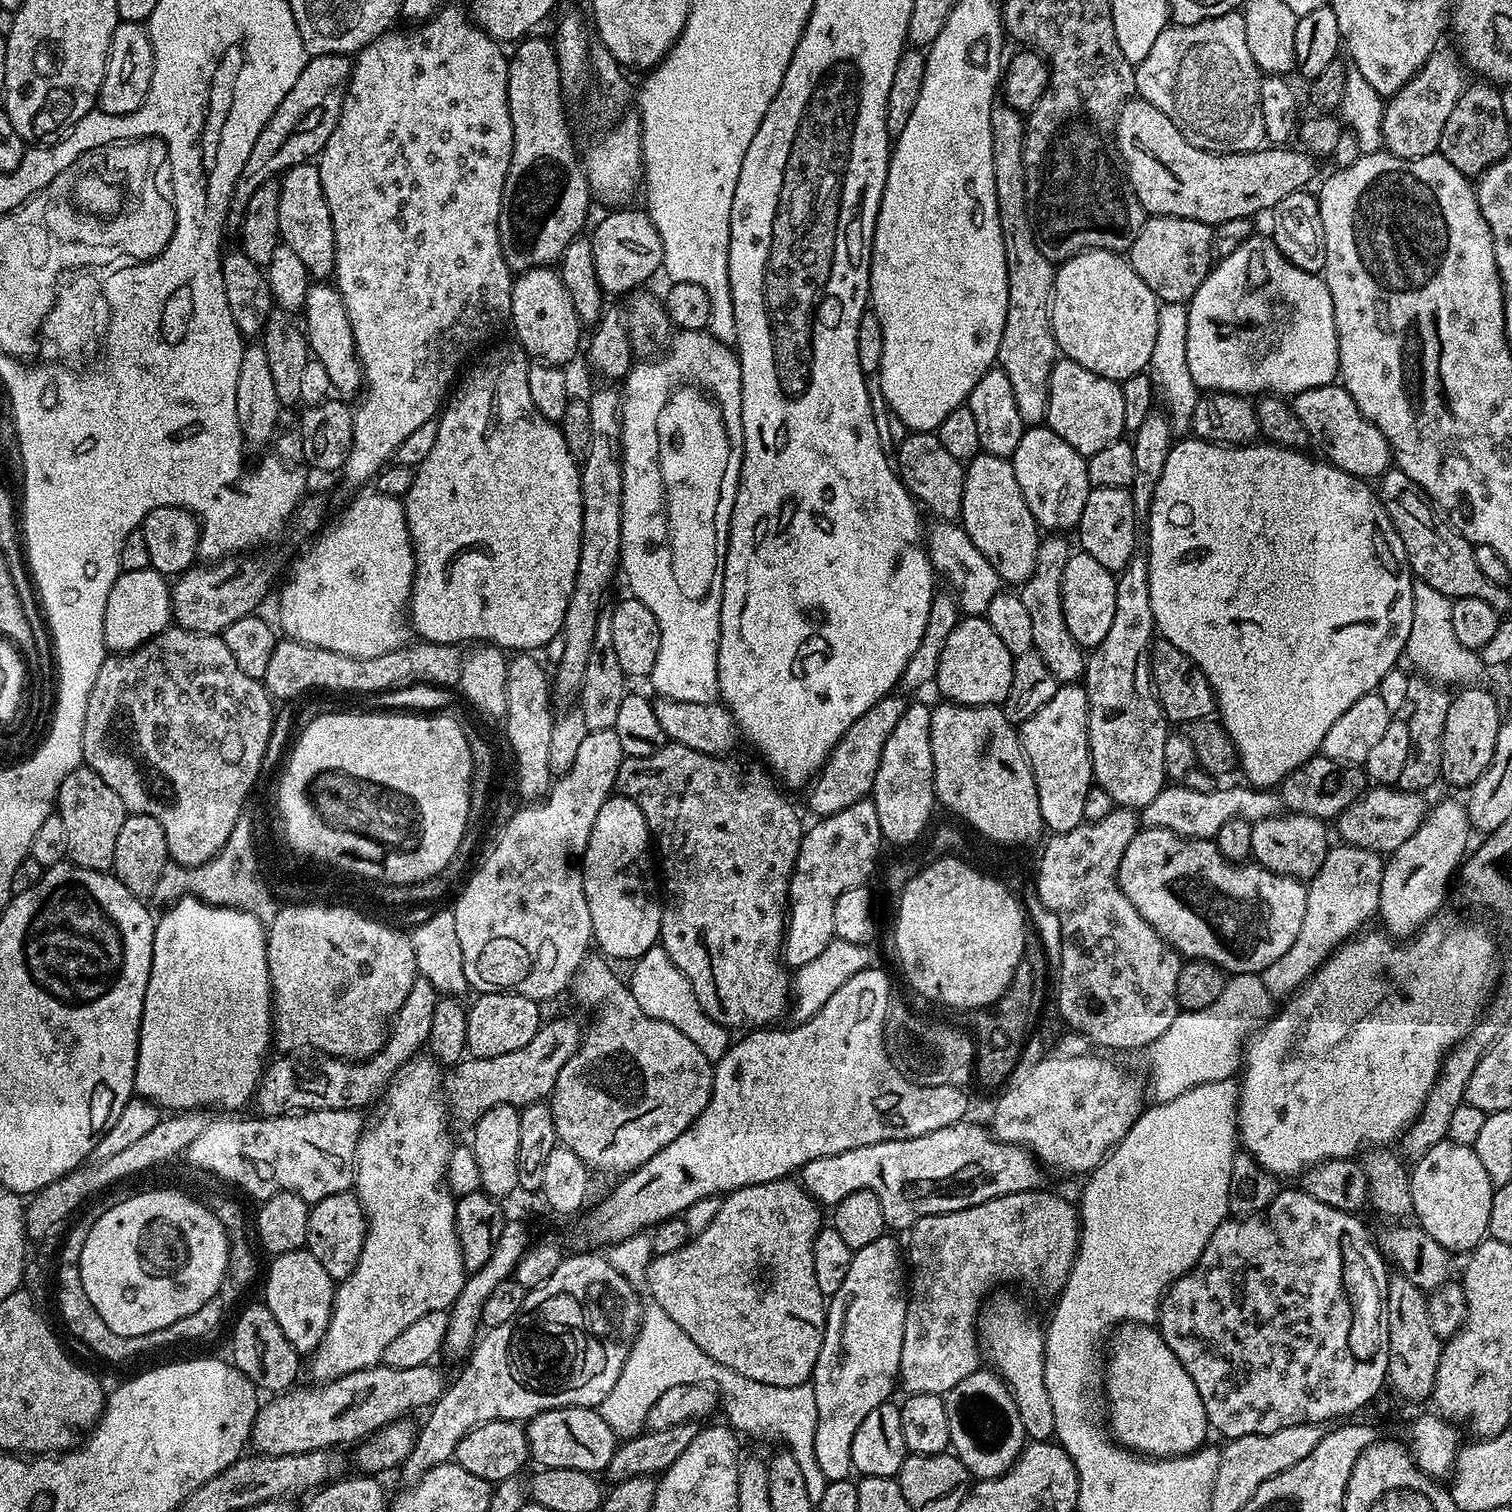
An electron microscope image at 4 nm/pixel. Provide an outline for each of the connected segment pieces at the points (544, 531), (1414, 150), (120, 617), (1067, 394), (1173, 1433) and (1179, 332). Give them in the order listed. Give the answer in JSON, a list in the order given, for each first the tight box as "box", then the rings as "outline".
[{"box":[402,343,582,654],"outline":[[[511,343],[500,344],[497,348],[489,347],[489,352],[468,373],[463,373],[465,376],[464,381],[463,376],[459,381],[460,389],[458,384],[446,407],[439,413],[438,436],[434,446],[425,460],[414,468],[414,486],[410,486],[410,490],[402,498],[408,533],[412,539],[412,553],[416,559],[416,569],[412,575],[412,596],[408,600],[406,616],[410,621],[411,631],[415,635],[417,632],[420,640],[429,640],[432,644],[460,646],[463,645],[463,640],[476,640],[472,642],[487,642],[501,650],[513,648],[511,651],[516,654],[532,654],[537,651],[535,648],[547,649],[548,643],[555,636],[561,635],[566,606],[574,590],[582,534],[581,465],[570,446],[566,446],[566,438],[559,427],[538,414],[538,406],[534,406],[534,398],[530,398],[530,385],[526,382],[530,357],[519,343]]]},{"box":[1382,52,1466,160],"outline":[[[1433,52],[1429,60],[1416,71],[1414,78],[1406,82],[1406,86],[1387,97],[1382,114],[1383,147],[1392,155],[1413,160],[1431,156],[1439,149],[1442,126],[1446,126],[1446,118],[1450,118],[1450,110],[1454,110],[1454,102],[1458,102],[1466,87],[1465,69],[1457,53],[1452,52]]]},{"box":[105,566,172,654],"outline":[[[151,566],[121,572],[110,590],[110,598],[106,598],[105,649],[112,654],[132,652],[162,634],[172,623],[172,590],[169,581]]]},{"box":[1044,359,1126,458],"outline":[[[1057,359],[1050,374],[1048,405],[1044,418],[1047,428],[1054,430],[1054,434],[1058,434],[1062,442],[1070,442],[1070,446],[1074,446],[1078,454],[1085,458],[1098,454],[1098,450],[1121,439],[1126,432],[1122,418],[1120,384],[1086,370],[1086,366],[1078,366],[1078,362],[1073,360]]]},{"box":[1106,1322,1210,1458],"outline":[[[1125,1322],[1111,1333],[1110,1344],[1111,1340],[1112,1349],[1106,1352],[1106,1428],[1111,1439],[1120,1447],[1149,1458],[1186,1456],[1205,1447],[1204,1439],[1210,1433],[1206,1406],[1202,1406],[1194,1378],[1186,1374],[1159,1331],[1148,1324]]]},{"box":[1150,303,1198,434],"outline":[[[1161,303],[1158,310],[1158,338],[1154,338],[1154,354],[1150,365],[1152,387],[1155,395],[1164,405],[1172,431],[1184,434],[1191,429],[1191,416],[1193,414],[1198,389],[1194,378],[1190,378],[1190,366],[1186,366],[1186,326],[1188,325],[1188,306],[1183,304]]]}]

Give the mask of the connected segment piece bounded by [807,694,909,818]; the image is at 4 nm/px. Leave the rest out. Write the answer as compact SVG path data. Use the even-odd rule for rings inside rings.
M889 694L874 702L874 706L870 706L870 710L866 710L866 714L862 714L862 718L858 718L858 722L854 722L846 734L842 734L834 750L829 752L828 760L807 789L808 808L816 818L838 814L840 810L846 810L846 806L854 806L854 802L865 799L871 793L878 766L882 762L886 738L894 734L898 718L902 718L909 705L907 699L896 695Z

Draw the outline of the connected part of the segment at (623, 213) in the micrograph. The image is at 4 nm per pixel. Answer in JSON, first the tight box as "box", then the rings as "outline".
{"box":[590,206,664,294],"outline":[[[624,206],[612,210],[605,220],[596,224],[596,229],[590,232],[592,253],[594,254],[594,270],[600,283],[600,289],[606,294],[621,292],[627,294],[639,289],[655,272],[661,271],[664,262],[664,247],[662,238],[648,216],[647,211],[640,212],[633,206]]]}

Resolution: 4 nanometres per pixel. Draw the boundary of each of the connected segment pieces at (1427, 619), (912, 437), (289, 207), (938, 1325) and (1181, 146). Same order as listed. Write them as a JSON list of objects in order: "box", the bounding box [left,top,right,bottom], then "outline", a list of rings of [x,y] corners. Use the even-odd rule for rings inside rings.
[{"box":[1405,581,1482,686],"outline":[[[1415,581],[1412,588],[1414,598],[1414,618],[1411,619],[1410,638],[1407,640],[1405,655],[1411,664],[1419,671],[1419,675],[1426,677],[1429,681],[1441,686],[1460,686],[1473,683],[1477,678],[1482,664],[1479,655],[1473,650],[1463,647],[1454,635],[1453,624],[1450,622],[1453,614],[1452,598],[1441,594],[1426,583]]]},{"box":[894,432,965,522],"outline":[[[912,432],[895,449],[894,467],[908,492],[944,522],[956,522],[962,510],[965,465],[942,447],[935,432]]]},{"box":[278,162,336,281],"outline":[[[312,162],[294,165],[279,177],[278,183],[278,226],[281,241],[302,258],[313,281],[327,281],[336,270],[336,243],[330,206],[326,206],[319,167]]]},{"box":[898,1191,1080,1396],"outline":[[[1044,1191],[1006,1194],[990,1202],[970,1206],[966,1210],[921,1216],[918,1223],[912,1225],[907,1233],[906,1264],[910,1269],[910,1291],[907,1293],[905,1306],[898,1375],[899,1383],[902,1386],[904,1383],[905,1393],[943,1396],[954,1386],[958,1386],[962,1378],[972,1376],[978,1371],[981,1367],[980,1356],[982,1360],[982,1348],[978,1343],[978,1317],[985,1303],[984,1295],[995,1284],[1024,1283],[1028,1288],[1045,1292],[1049,1298],[1055,1297],[1064,1287],[1076,1257],[1076,1250],[1080,1246],[1078,1208],[1073,1201],[1071,1204],[1052,1192]]]},{"box":[1114,98,1317,225],"outline":[[[1133,98],[1127,100],[1120,111],[1120,119],[1114,133],[1116,147],[1120,153],[1128,183],[1132,185],[1138,202],[1145,213],[1154,216],[1177,216],[1190,218],[1203,224],[1217,225],[1230,222],[1230,218],[1256,218],[1259,212],[1267,213],[1286,194],[1294,194],[1309,187],[1316,172],[1317,161],[1303,150],[1292,146],[1261,146],[1254,152],[1207,152],[1190,142],[1150,102]]]}]

